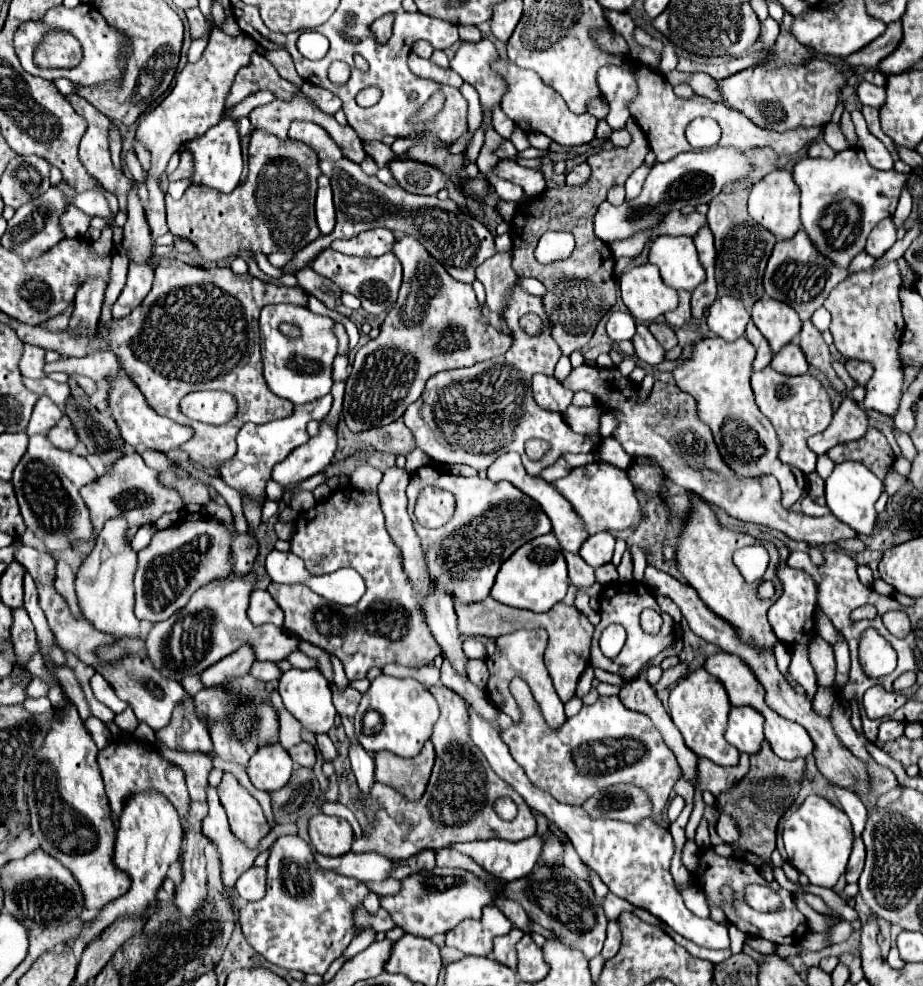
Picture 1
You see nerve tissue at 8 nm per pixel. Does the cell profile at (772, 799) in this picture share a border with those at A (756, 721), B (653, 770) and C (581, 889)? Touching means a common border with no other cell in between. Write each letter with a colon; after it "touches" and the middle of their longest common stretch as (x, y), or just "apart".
A: touches (758, 752)
B: apart
C: apart

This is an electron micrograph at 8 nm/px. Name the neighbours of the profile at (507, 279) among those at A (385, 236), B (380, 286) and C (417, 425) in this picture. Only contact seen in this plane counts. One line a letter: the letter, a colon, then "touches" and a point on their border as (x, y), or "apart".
A: apart
B: apart
C: touches (507, 296)

